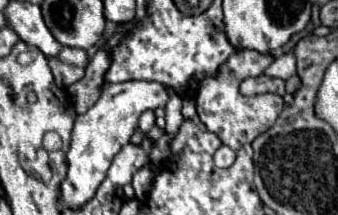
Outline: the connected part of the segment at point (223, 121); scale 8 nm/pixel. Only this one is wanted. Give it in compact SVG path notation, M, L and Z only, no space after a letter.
M235 52L221 66L221 72L213 80L205 80L205 84L201 84L197 90L197 114L201 122L233 150L239 150L243 144L253 142L259 134L267 132L275 124L279 110L285 104L277 94L255 94L251 98L241 96L239 84L249 76L259 76L259 52Z

